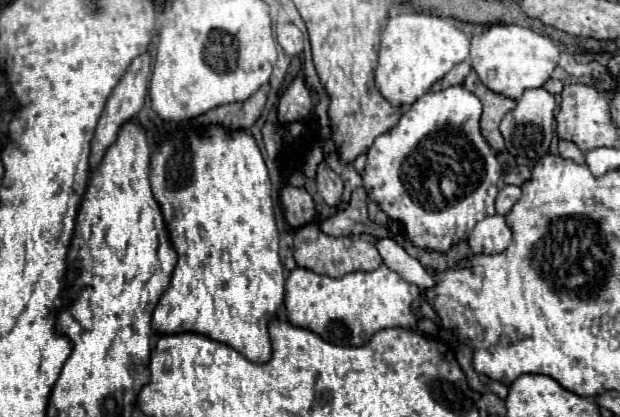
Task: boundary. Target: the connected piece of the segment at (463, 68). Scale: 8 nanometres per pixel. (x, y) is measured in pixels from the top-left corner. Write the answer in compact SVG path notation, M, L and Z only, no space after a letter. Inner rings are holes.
M463 61L463 63L459 63L459 65L455 65L443 79L439 79L431 89L433 91L441 91L441 89L447 89L449 85L461 85L463 81L465 81L465 77L469 75L469 71L471 71L471 65L467 63L467 61Z

